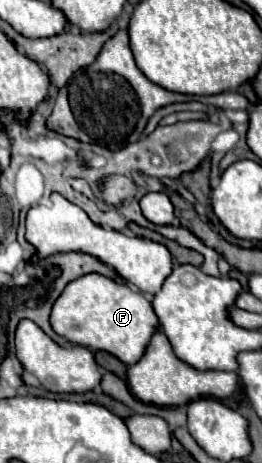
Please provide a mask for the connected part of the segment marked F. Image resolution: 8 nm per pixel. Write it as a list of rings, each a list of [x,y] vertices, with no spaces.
[[[96,273],[78,277],[78,281],[72,281],[62,291],[62,297],[54,303],[50,323],[52,329],[72,345],[108,351],[126,365],[140,361],[150,337],[160,327],[152,303],[140,291],[132,291],[128,285],[110,281],[108,277],[98,277]]]

